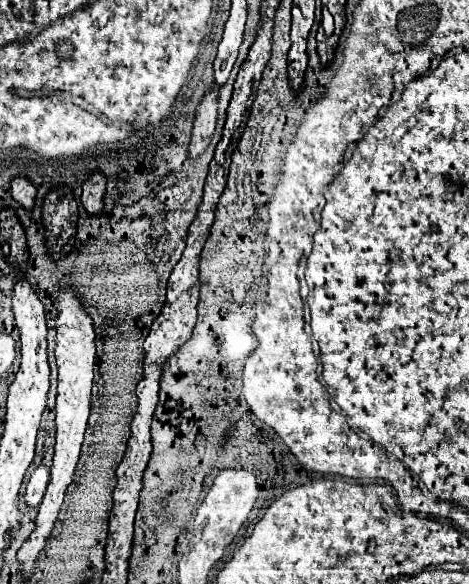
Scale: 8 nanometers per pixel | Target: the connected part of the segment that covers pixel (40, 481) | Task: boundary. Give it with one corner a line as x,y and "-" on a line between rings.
39,466
33,470
31,474
31,480
27,484
27,492
25,492
25,500
31,508
37,508
43,500
43,494
47,490
47,484
49,484
49,466

